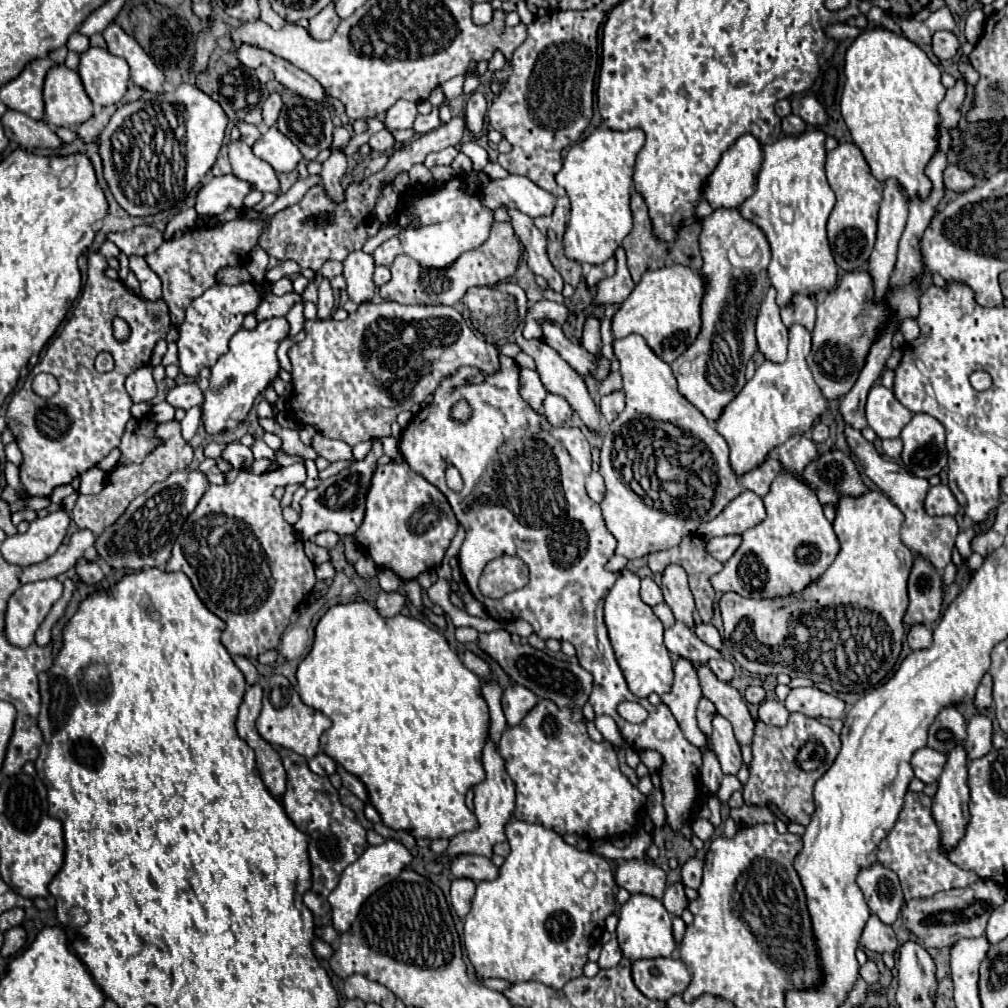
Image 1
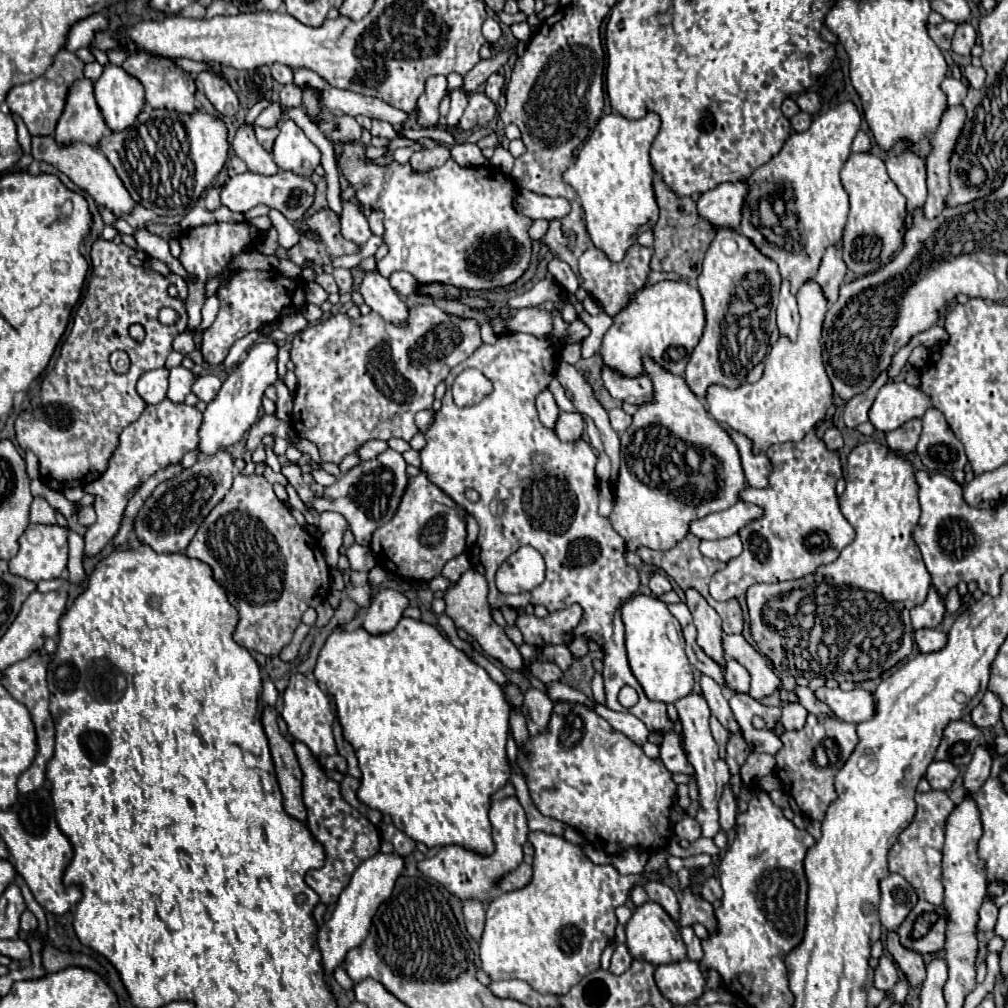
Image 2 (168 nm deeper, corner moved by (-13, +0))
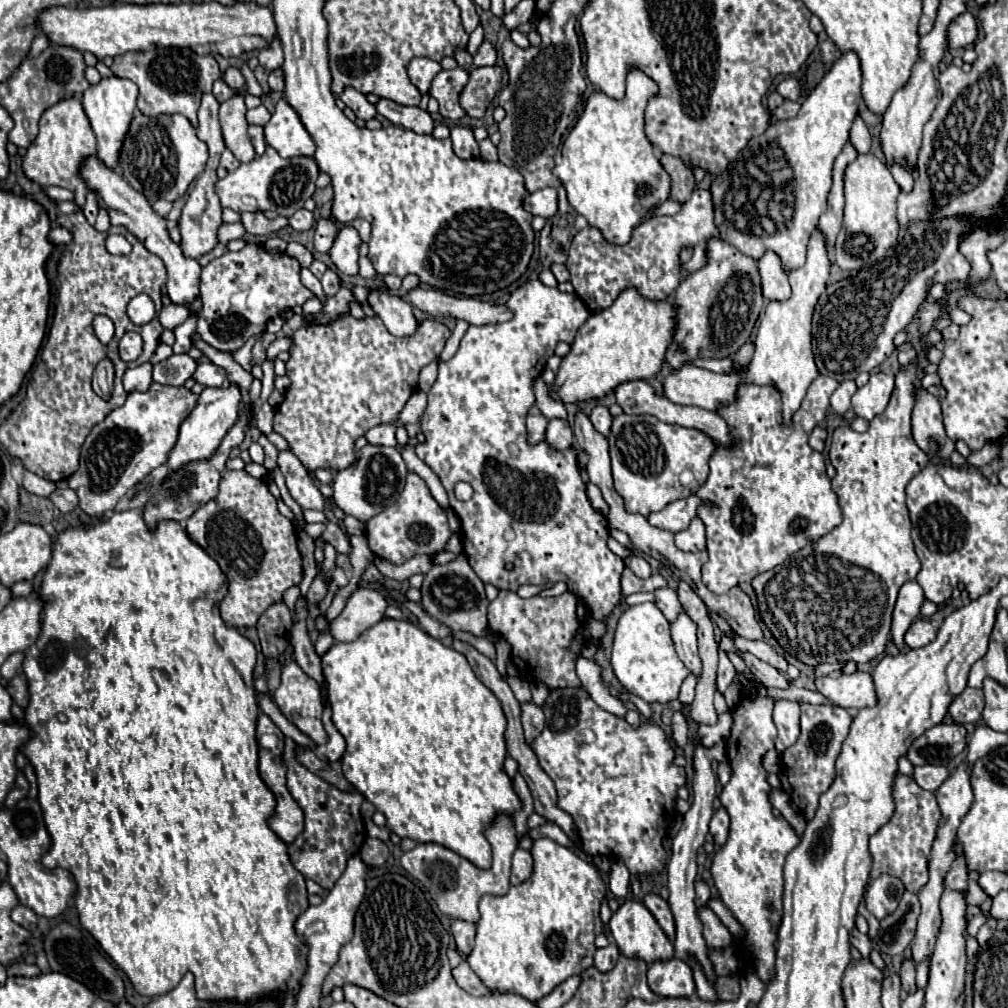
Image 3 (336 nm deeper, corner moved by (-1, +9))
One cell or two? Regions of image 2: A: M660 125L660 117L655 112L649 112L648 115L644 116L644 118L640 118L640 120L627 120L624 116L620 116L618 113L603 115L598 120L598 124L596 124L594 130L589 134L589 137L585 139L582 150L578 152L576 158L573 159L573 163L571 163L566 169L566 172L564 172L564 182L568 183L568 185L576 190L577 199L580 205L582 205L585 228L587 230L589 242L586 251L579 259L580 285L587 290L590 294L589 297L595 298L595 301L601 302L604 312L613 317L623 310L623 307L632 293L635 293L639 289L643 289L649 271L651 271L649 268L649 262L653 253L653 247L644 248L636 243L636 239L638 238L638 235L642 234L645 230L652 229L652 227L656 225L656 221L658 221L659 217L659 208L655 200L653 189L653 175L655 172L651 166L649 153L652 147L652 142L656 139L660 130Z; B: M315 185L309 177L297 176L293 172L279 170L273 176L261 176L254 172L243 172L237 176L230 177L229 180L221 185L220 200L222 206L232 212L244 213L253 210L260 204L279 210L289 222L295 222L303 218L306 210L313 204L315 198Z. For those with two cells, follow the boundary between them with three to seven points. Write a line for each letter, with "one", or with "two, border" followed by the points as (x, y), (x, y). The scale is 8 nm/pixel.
A: two, border (635, 243), (619, 261), (612, 261), (597, 247), (589, 244)
B: one

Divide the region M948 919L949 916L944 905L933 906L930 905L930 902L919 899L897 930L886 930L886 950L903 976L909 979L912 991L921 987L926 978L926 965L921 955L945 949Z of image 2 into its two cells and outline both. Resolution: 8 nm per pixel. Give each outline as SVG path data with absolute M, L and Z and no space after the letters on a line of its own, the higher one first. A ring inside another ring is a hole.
M919 899L897 929L899 942L920 955L945 949L948 919L944 905L933 906Z
M886 930L886 950L889 956L896 963L903 976L909 979L909 985L912 991L921 987L926 978L926 965L920 953L907 949L899 942L897 930Z

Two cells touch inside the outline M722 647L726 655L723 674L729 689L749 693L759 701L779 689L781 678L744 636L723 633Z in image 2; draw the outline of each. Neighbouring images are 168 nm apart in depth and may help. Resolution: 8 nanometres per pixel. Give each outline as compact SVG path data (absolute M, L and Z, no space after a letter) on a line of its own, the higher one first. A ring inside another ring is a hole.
M741 634L722 635L722 647L726 657L734 658L742 664L751 676L749 695L761 700L779 689L781 678L765 656L759 654Z
M726 657L723 669L724 678L729 689L736 693L749 693L751 676L748 670L734 658Z

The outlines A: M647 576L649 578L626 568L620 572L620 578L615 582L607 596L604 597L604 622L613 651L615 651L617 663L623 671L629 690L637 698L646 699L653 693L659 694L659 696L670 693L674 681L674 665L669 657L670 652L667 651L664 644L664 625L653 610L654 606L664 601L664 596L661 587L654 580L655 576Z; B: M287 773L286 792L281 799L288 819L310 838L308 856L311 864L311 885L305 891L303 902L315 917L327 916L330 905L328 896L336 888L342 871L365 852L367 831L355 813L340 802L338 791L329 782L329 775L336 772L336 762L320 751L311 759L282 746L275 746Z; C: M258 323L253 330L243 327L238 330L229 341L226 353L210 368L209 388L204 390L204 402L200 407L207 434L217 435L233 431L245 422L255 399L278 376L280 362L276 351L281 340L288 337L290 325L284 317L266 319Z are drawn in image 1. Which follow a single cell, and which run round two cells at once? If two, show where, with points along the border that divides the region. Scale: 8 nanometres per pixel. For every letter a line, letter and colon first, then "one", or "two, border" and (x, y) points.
A: two, border (641, 575), (639, 577), (639, 596), (652, 607)
B: two, border (308, 759), (307, 764), (312, 771), (328, 775)
C: one

